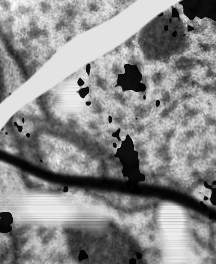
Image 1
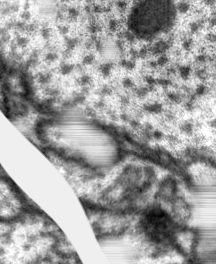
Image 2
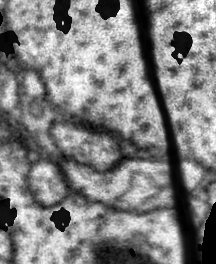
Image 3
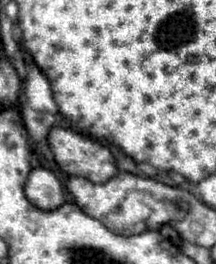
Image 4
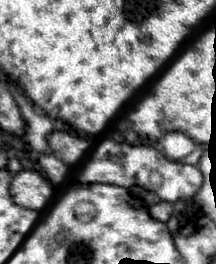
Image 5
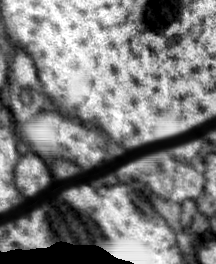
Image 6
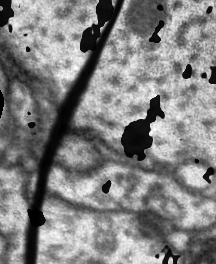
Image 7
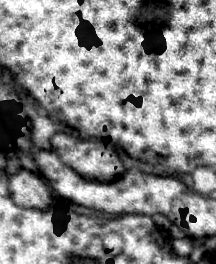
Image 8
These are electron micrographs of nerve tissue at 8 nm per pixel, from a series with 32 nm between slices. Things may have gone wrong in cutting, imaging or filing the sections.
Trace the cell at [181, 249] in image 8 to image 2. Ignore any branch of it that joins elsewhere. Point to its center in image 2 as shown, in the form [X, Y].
[184, 239]

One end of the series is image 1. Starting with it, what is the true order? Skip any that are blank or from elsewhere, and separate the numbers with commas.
1, 4, 6, 3, 2, 7, 5, 8

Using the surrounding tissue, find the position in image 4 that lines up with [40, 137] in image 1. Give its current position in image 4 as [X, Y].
[50, 129]

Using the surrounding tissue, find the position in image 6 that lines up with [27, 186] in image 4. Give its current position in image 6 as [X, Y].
[16, 172]

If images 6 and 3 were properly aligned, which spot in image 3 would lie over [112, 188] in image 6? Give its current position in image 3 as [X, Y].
[157, 214]

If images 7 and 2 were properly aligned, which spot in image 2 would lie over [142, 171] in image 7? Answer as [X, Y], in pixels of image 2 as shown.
[158, 166]

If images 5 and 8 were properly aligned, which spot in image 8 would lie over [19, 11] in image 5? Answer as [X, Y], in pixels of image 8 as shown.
[32, 14]

